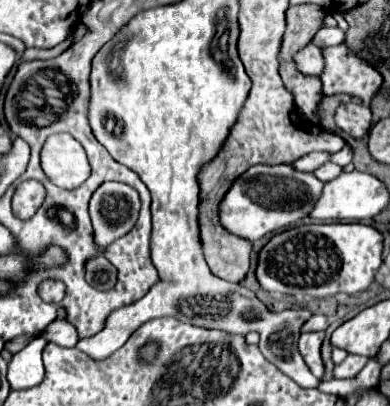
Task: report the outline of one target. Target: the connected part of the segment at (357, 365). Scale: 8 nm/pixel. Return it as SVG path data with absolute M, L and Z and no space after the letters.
M349 354L339 366L335 366L333 378L339 378L339 380L343 380L343 378L355 378L363 370L365 364L367 364L367 358L365 356Z

